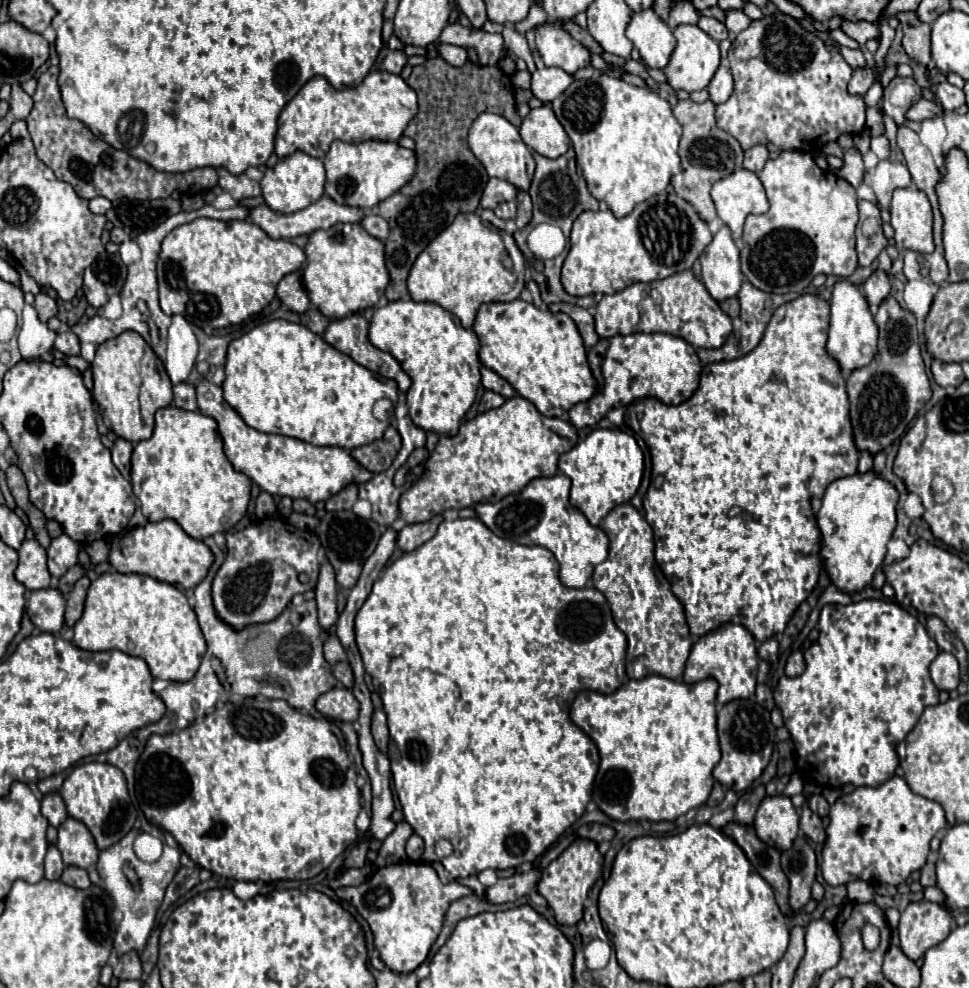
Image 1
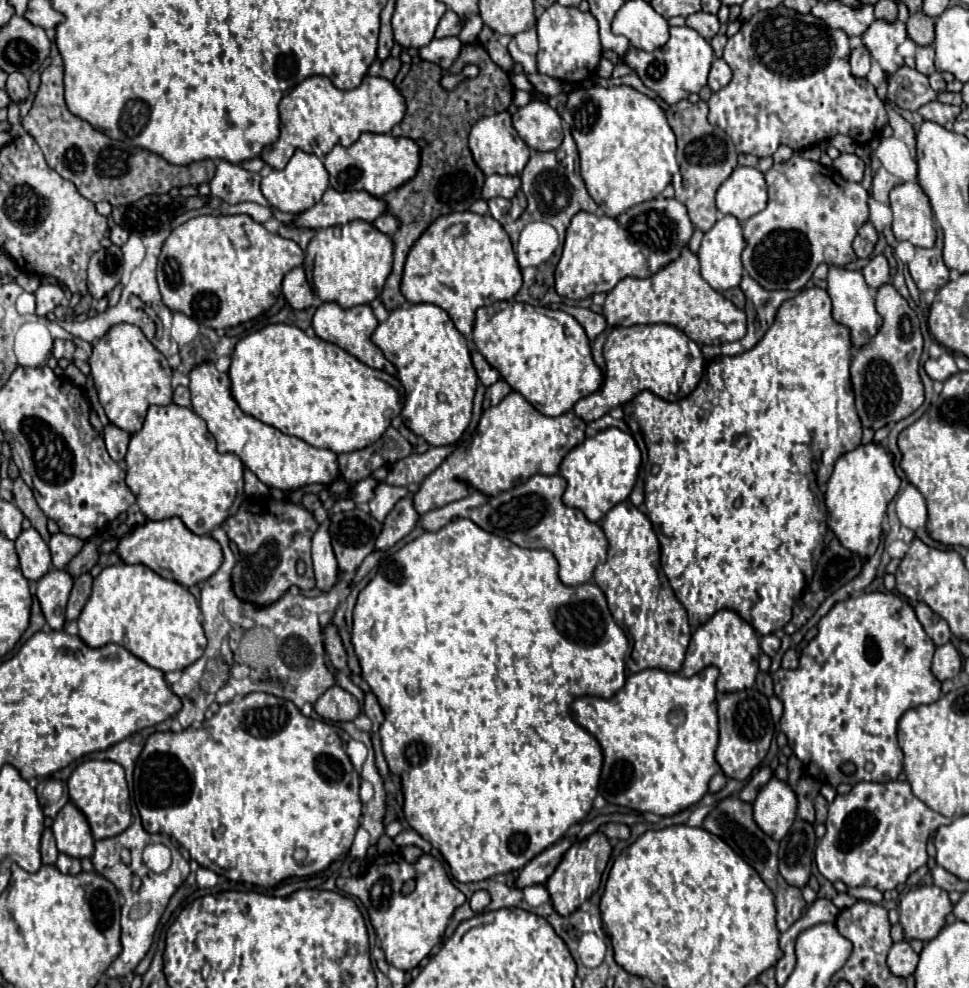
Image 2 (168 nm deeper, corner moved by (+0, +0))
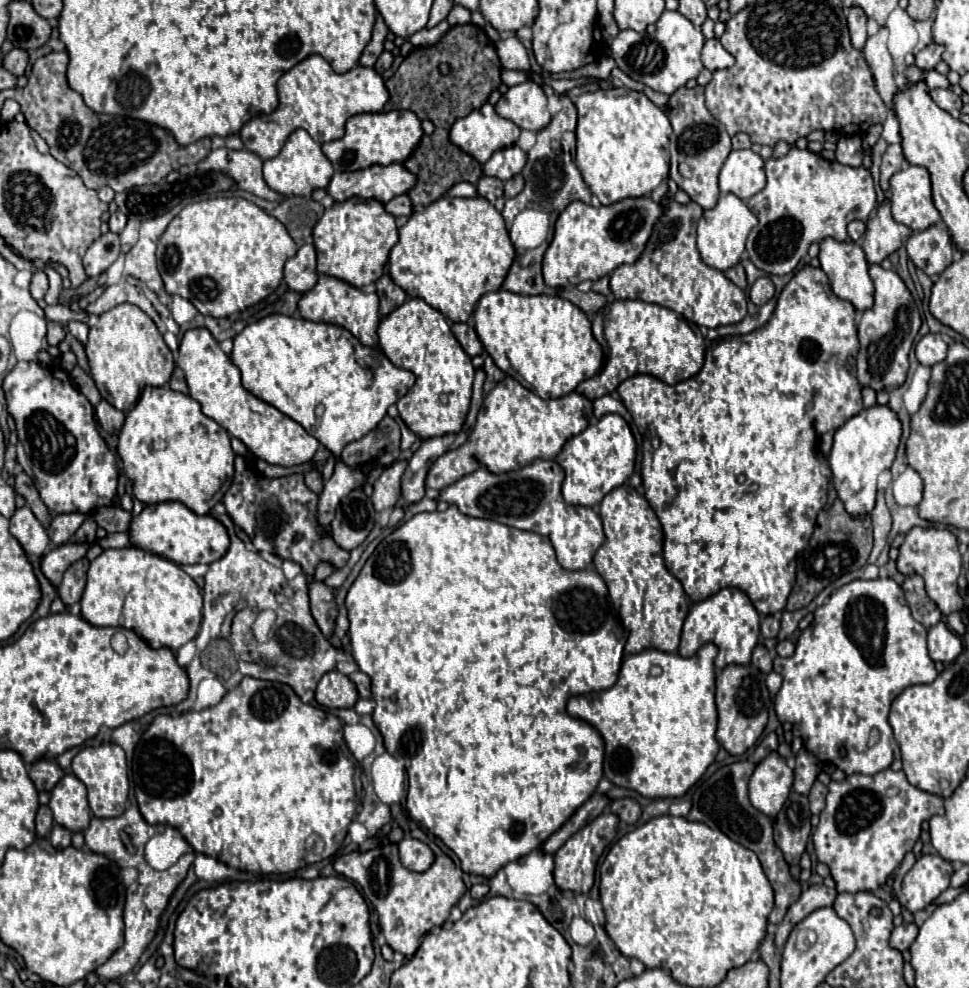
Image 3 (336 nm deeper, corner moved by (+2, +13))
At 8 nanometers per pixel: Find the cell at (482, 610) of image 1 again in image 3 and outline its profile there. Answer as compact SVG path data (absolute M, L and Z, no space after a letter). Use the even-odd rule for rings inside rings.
M450 505L442 513L418 513L384 537L350 587L346 595L346 609L350 619L348 637L352 643L352 657L358 669L372 679L372 699L376 705L372 719L384 737L386 751L398 759L404 759L406 765L406 809L420 827L434 833L458 855L464 873L492 877L506 863L540 849L546 839L592 797L602 779L604 741L590 723L572 719L566 713L566 703L578 693L610 689L610 685L618 679L622 649L626 643L626 633L610 609L606 583L594 569L566 571L556 561L554 547L546 537L532 531L514 529L492 519L468 517L460 513L456 505Z

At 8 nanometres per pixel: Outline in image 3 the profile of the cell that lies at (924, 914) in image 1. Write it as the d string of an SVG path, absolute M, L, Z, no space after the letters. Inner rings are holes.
M920 855L902 879L900 905L912 913L922 911L950 887L952 873L952 863L940 855Z

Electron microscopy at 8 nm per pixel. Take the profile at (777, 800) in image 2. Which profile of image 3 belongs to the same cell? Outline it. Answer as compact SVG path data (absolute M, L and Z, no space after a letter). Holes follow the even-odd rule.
M768 753L754 769L748 789L750 789L750 803L766 813L768 817L776 817L782 809L784 801L788 799L792 787L794 773L786 765L786 761L776 753Z

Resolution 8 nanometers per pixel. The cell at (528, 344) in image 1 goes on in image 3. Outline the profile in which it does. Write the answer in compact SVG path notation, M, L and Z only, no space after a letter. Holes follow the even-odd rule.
M498 289L480 297L474 321L476 333L494 363L542 399L572 393L578 383L594 377L602 367L604 355L592 335L592 323L586 313L568 299L518 295Z

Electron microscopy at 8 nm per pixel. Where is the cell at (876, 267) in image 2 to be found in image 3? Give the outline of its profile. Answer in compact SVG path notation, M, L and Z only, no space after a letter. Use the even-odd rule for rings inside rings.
M884 199L874 217L866 223L866 235L862 237L862 249L870 263L882 263L890 253L898 251L906 237L912 235L912 229L900 225L890 215L890 201Z

